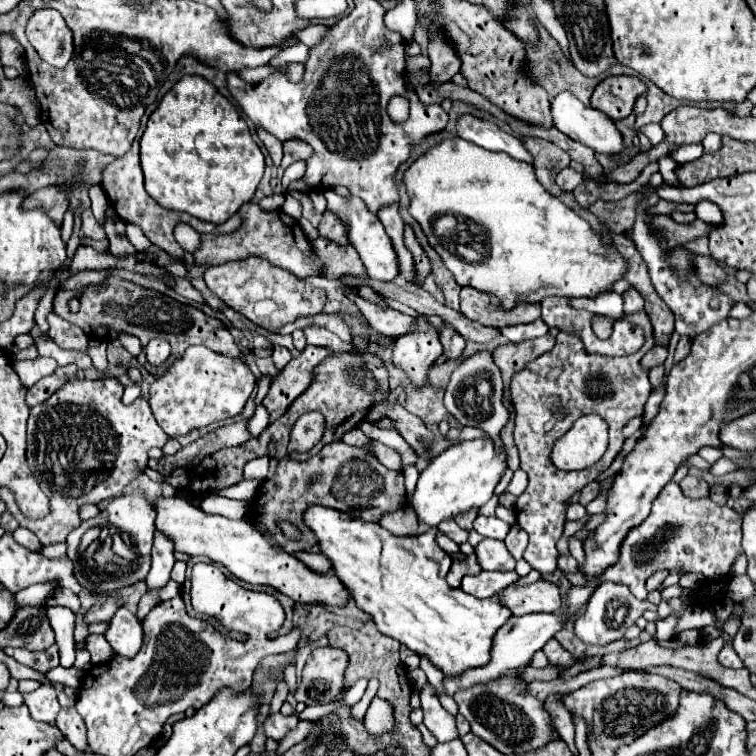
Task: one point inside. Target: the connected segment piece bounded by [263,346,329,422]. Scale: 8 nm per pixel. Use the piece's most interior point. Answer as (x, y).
(291, 382)

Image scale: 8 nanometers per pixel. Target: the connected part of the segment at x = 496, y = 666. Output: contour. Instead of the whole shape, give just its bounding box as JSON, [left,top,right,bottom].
[443,614,563,696]

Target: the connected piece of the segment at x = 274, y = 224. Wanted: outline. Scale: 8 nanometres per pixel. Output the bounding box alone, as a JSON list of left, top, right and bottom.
[193,204,321,278]

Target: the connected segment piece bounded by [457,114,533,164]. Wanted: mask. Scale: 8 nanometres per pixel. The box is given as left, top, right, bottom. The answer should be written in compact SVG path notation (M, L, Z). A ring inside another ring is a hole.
M461 114L457 118L457 136L493 152L507 152L515 160L523 160L529 164L533 162L533 156L523 148L517 136L501 130L497 124L485 118L473 114Z

